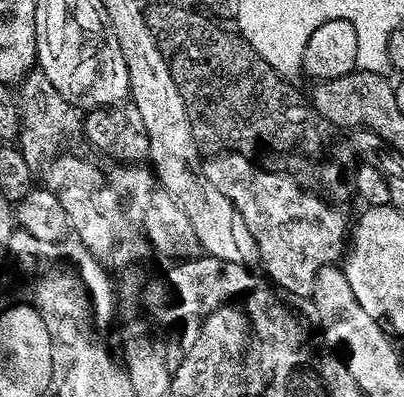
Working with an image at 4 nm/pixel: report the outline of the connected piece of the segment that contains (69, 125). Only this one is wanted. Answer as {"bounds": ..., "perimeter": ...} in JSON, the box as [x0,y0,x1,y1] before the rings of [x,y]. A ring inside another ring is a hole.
{"bounds":[16,66,84,166],"perimeter":[[[35,66],[22,77],[20,81],[20,107],[22,110],[22,130],[16,141],[22,149],[24,158],[32,166],[45,166],[63,151],[69,136],[79,135],[84,120],[79,109],[71,101],[48,82],[48,74],[44,74],[41,68]],[[22,88],[22,92],[21,92]],[[78,112],[79,116],[78,116]]]}

